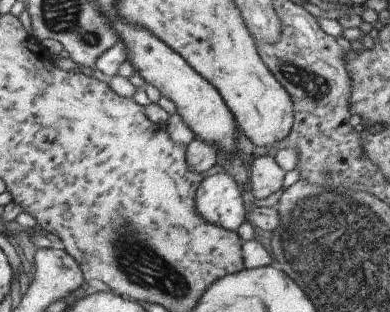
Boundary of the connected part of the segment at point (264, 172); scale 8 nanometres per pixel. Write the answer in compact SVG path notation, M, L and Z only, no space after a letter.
M271 156L256 158L249 170L250 194L259 199L269 196L281 186L284 173Z

